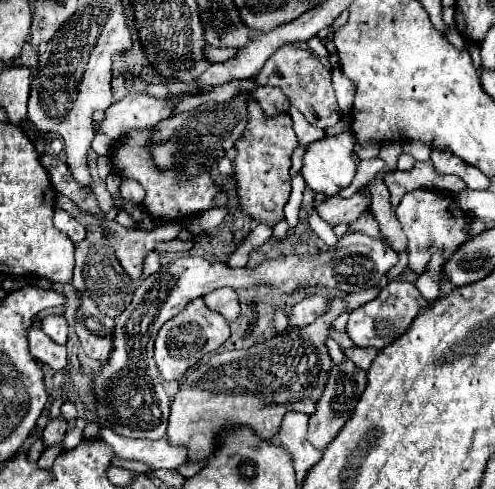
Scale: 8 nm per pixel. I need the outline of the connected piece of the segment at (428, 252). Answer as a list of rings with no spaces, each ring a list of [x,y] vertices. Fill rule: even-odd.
[[[427,189],[409,191],[397,207],[397,219],[409,241],[407,243],[409,269],[415,275],[423,275],[427,271],[427,263],[435,255],[433,251],[443,251],[445,261],[447,261],[471,237],[471,229],[469,229],[471,219],[469,219],[469,215],[465,215],[465,211],[459,207],[459,203],[455,199],[451,199],[449,195],[427,191]]]

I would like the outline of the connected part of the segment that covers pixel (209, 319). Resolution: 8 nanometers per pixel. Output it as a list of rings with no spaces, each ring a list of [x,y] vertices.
[[[203,299],[191,301],[177,317],[169,319],[155,339],[155,363],[163,379],[179,379],[189,367],[193,367],[201,357],[219,349],[229,339],[229,325],[219,313],[211,313]]]

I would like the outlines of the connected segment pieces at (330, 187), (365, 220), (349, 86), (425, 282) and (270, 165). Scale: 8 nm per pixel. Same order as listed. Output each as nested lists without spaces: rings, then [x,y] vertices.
[[[347,127],[345,131],[341,131],[339,135],[315,141],[307,147],[307,153],[303,157],[303,177],[307,181],[307,185],[315,191],[315,193],[323,193],[325,197],[333,197],[337,195],[341,189],[349,187],[353,177],[355,177],[355,161],[353,161],[353,147],[355,147],[355,135],[351,131],[351,127]]]
[[[365,211],[353,225],[349,225],[349,231],[363,231],[363,233],[369,233],[371,237],[383,237],[377,221],[373,219],[373,215],[369,211]]]
[[[333,69],[331,75],[333,75],[333,89],[335,89],[337,103],[339,103],[339,107],[341,107],[343,113],[349,113],[351,107],[353,107],[355,85],[353,85],[353,81],[349,81],[349,79],[341,73],[341,69]]]
[[[419,277],[415,285],[417,285],[417,289],[421,291],[421,295],[423,295],[427,301],[435,301],[435,299],[441,295],[439,283],[433,281],[433,277]]]
[[[249,101],[249,125],[235,145],[235,177],[239,185],[241,207],[255,221],[275,227],[283,219],[283,207],[289,201],[291,193],[291,153],[297,145],[299,141],[293,131],[293,121],[287,113],[267,117],[265,113],[261,113],[255,101]]]

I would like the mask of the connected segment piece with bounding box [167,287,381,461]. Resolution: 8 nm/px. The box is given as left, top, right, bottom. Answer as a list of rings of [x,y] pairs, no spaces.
[[[373,287],[349,293],[345,299],[335,297],[331,301],[331,311],[327,311],[325,317],[319,317],[305,327],[287,327],[283,333],[247,349],[217,353],[205,365],[191,371],[171,405],[167,429],[169,441],[173,441],[173,445],[189,445],[189,461],[201,461],[213,455],[219,445],[219,435],[225,429],[249,427],[261,439],[271,441],[279,433],[287,411],[313,415],[315,405],[325,391],[329,371],[333,369],[331,355],[325,347],[333,321],[341,313],[351,313],[373,301],[379,291],[381,287]]]

